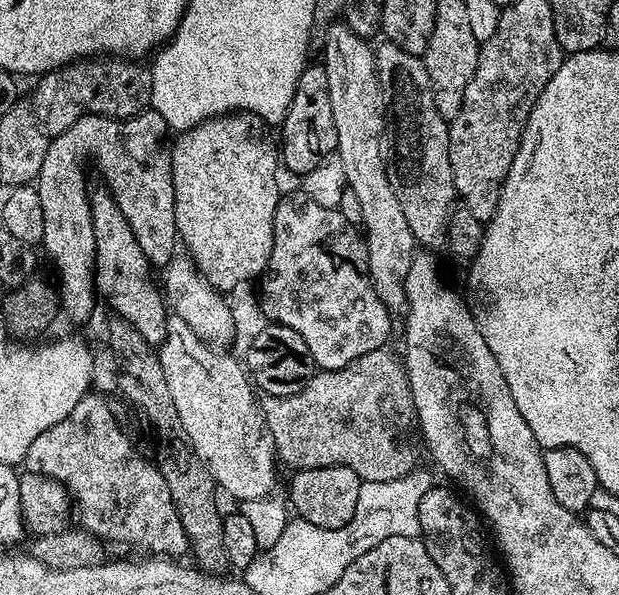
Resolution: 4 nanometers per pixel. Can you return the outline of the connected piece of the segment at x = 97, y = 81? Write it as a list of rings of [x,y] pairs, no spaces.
[[[88,57],[82,61],[68,63],[65,67],[58,67],[56,71],[48,71],[38,80],[35,96],[29,99],[29,106],[35,112],[40,127],[48,136],[54,137],[65,133],[69,125],[81,121],[86,115],[100,115],[110,119],[132,119],[141,111],[148,110],[151,102],[151,69],[139,61],[132,61],[122,57]]]

